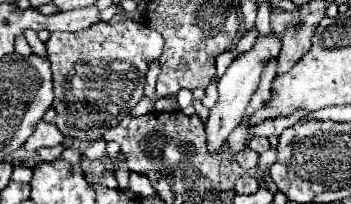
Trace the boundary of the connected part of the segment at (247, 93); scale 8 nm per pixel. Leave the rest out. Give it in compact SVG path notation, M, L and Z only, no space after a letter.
M270 35L270 37L258 37L256 45L248 51L248 53L242 53L238 55L232 65L228 67L228 71L224 73L224 77L218 81L218 101L216 105L210 109L210 115L208 115L208 121L206 121L206 147L212 155L220 153L226 137L230 135L230 131L242 121L242 115L246 111L246 105L254 93L254 89L258 87L258 81L260 81L260 73L262 73L262 67L264 63L270 59L270 57L278 57L280 53L280 41L276 35Z

